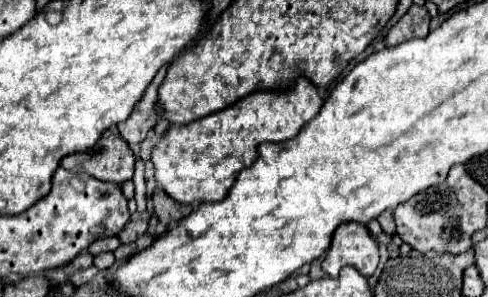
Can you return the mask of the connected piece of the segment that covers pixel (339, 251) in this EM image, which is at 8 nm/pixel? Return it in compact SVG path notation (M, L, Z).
M340 224L334 232L322 270L328 276L338 278L338 272L344 266L354 266L366 278L372 276L378 266L378 244L362 224Z

